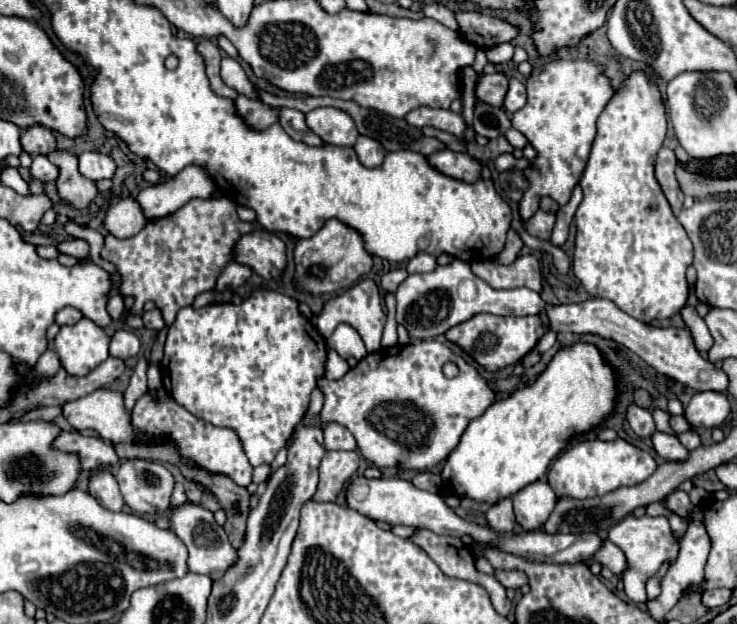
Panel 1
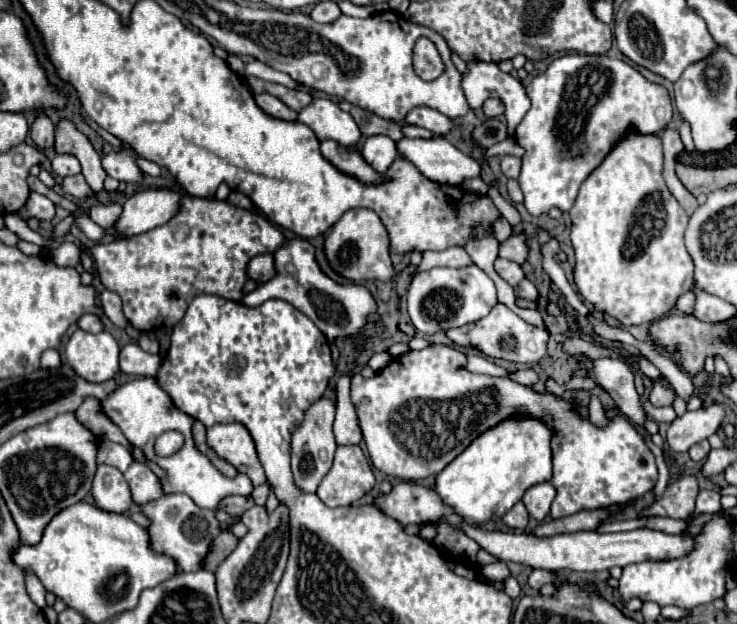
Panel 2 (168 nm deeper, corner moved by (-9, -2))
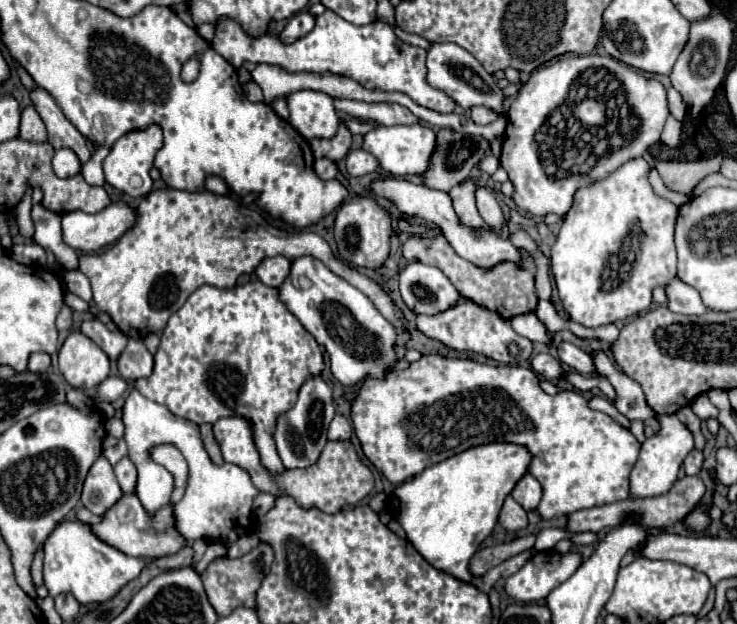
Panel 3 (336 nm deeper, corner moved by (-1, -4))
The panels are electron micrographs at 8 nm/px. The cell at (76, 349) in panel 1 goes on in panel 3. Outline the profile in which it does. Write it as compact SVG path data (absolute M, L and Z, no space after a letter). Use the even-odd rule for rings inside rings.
M71 331L59 349L59 371L75 389L95 389L109 375L109 357L89 337Z

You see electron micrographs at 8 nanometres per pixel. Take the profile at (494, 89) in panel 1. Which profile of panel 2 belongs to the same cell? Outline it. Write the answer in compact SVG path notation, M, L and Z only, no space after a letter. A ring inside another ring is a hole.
M487 99L483 103L485 117L501 117L503 115L503 103L499 99Z

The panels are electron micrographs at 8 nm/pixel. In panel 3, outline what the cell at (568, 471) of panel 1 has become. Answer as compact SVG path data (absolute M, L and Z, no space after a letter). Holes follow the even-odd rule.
M423 355L421 359L409 363L407 369L403 371L393 371L389 375L385 375L383 379L365 379L365 383L361 385L361 389L357 391L355 399L351 401L351 419L353 419L353 427L355 427L355 433L361 441L361 447L363 447L363 453L365 457L393 483L393 485L401 485L403 481L419 475L423 469L435 465L435 463L441 463L469 447L475 447L475 445L483 445L483 443L493 443L493 441L507 441L507 443L519 443L519 445L525 445L531 455L533 455L533 461L531 461L531 467L529 467L529 473L533 477L537 477L537 481L541 483L543 487L543 499L539 503L539 513L543 519L557 519L557 517L565 517L565 515L571 515L579 509L589 509L589 507L597 507L597 505L607 505L607 503L615 503L615 501L621 501L621 499L627 499L629 497L629 473L633 469L633 465L637 463L637 457L639 457L639 449L641 449L641 443L631 435L631 431L627 431L625 427L621 427L619 423L615 423L609 415L601 413L601 411L593 411L587 407L587 401L581 393L577 391L559 391L557 395L547 395L541 387L539 387L539 377L525 369L525 367L491 367L491 365L483 365L483 363L475 363L475 361L469 361L469 359L449 359L449 357L441 357L441 355Z

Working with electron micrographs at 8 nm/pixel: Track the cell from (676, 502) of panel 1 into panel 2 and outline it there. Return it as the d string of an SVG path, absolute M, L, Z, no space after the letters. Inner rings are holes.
M685 475L677 481L671 481L661 495L649 507L641 509L639 517L671 517L689 521L695 511L695 499L699 495L699 483L695 475Z

